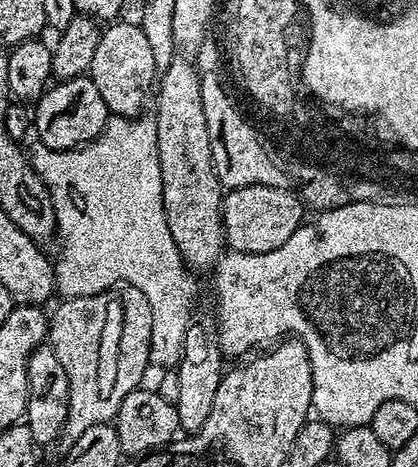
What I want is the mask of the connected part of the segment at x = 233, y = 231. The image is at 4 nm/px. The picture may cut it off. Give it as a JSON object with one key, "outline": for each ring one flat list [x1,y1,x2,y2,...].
{"outline":[[250,185,230,190,223,199,223,231,228,250,237,253,273,251,304,224,305,204,290,188]]}

